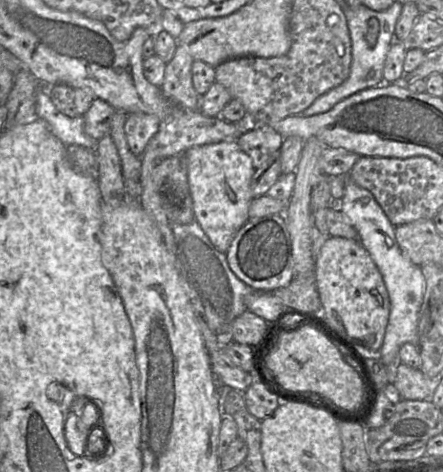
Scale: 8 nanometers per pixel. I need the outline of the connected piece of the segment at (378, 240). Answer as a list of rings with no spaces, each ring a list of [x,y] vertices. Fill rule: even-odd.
[[[349,175],[345,176],[345,194],[341,200],[333,199],[333,204],[340,202],[340,210],[349,218],[353,227],[358,233],[358,241],[366,249],[379,272],[382,275],[390,300],[390,314],[385,331],[382,347],[380,349],[380,359],[387,366],[388,370],[392,369],[396,372],[397,367],[401,364],[399,360],[399,350],[405,343],[416,343],[418,335],[419,312],[423,302],[425,292],[425,278],[422,273],[421,266],[415,265],[405,258],[395,237],[395,226],[389,221],[381,206],[376,201],[373,194],[360,186],[358,186]]]

